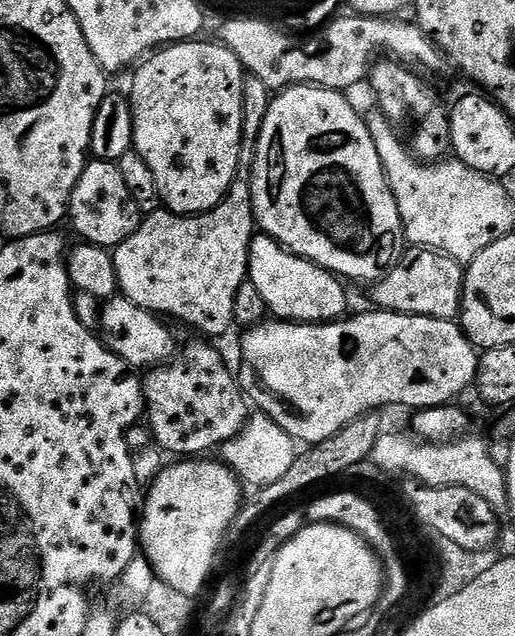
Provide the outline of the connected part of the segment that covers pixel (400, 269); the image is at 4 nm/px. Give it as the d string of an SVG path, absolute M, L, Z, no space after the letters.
M423 249L405 250L396 268L371 288L372 299L376 302L373 304L381 311L455 320L464 296L464 273L465 268L449 255Z

